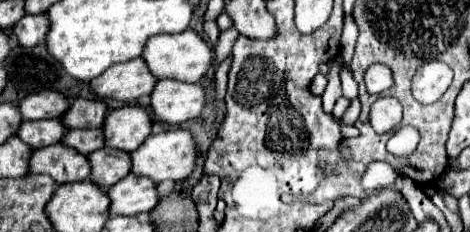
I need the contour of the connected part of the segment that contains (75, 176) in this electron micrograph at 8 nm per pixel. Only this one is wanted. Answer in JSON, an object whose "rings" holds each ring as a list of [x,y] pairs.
{"rings":[[[60,143],[40,147],[30,157],[28,173],[50,175],[58,185],[84,181],[90,175],[88,159]]]}

